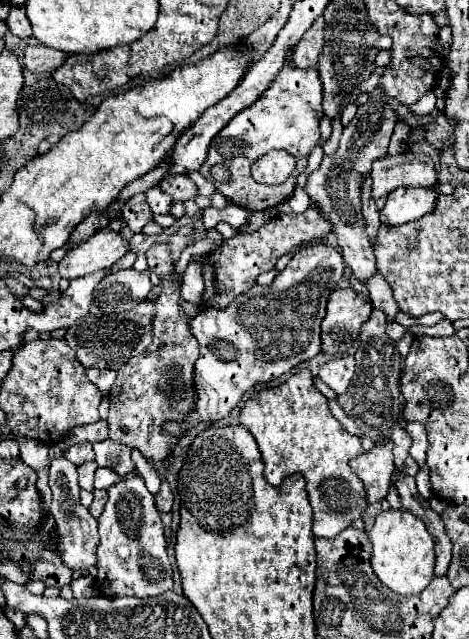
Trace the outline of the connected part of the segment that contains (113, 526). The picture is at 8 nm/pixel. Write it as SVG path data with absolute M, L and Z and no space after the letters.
M141 476L125 478L109 488L109 500L99 518L99 536L97 580L101 580L103 596L149 598L173 588L173 570L167 558L161 516Z

